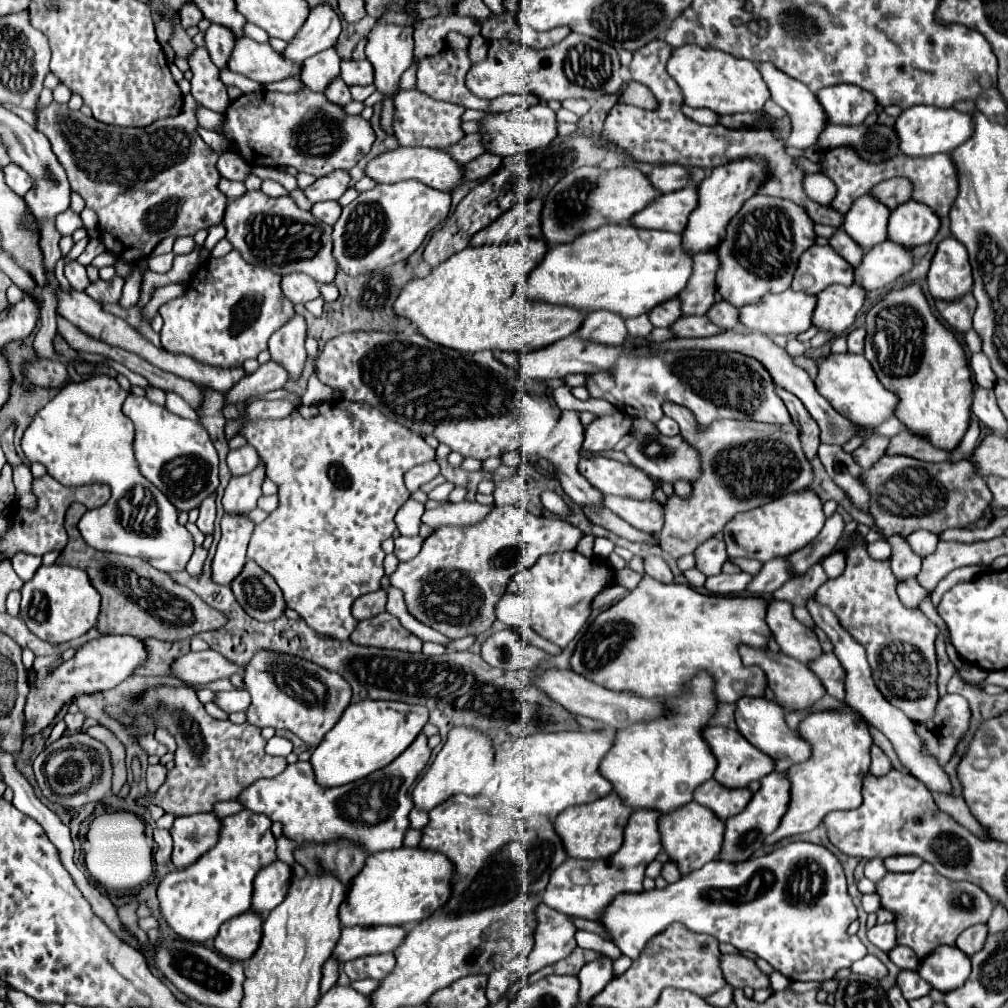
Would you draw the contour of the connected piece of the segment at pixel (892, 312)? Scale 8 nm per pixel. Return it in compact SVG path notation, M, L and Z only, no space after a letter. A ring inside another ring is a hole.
M908 287L886 293L866 313L866 359L880 383L900 397L896 417L908 431L924 435L940 449L952 451L962 441L972 405L972 373L966 351L956 335L932 313L922 287Z

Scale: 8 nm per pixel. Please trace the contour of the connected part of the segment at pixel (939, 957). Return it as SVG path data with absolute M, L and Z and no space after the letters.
M950 945L938 947L934 953L930 953L930 957L922 959L918 969L920 977L942 993L964 985L966 977L970 975L966 971L970 971L970 959Z

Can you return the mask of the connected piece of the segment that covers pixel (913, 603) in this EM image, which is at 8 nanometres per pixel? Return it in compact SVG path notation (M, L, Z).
M916 579L898 583L898 597L910 609L918 609L920 603L926 599L926 595L928 595L928 591L922 589L922 585L918 585Z

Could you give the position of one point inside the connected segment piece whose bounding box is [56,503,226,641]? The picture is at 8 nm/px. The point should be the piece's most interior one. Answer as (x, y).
(137, 599)

